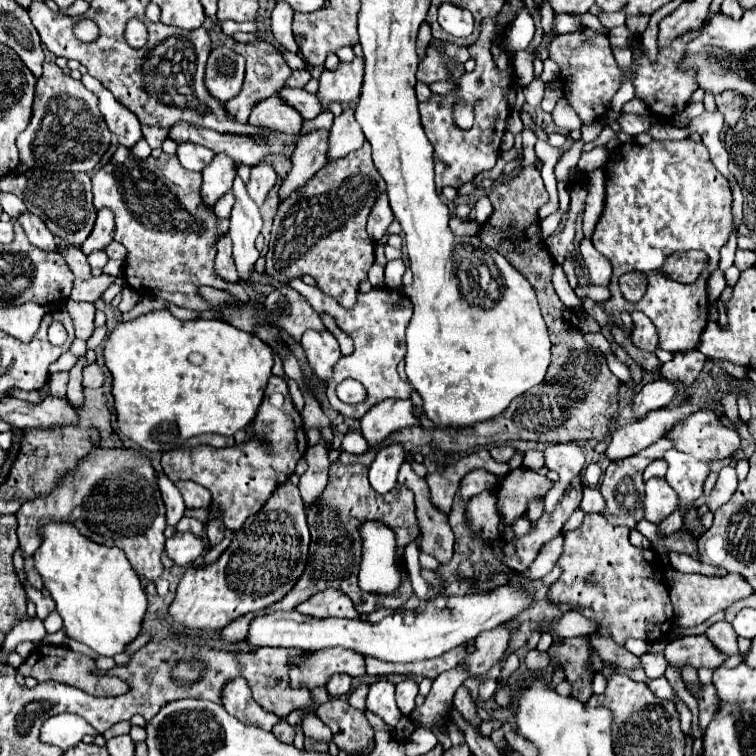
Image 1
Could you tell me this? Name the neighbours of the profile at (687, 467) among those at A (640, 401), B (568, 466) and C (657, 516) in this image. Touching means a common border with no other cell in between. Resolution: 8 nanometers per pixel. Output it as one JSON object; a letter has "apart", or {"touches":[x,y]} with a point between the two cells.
{"A":"apart","B":"apart","C":{"touches":[673,490]}}

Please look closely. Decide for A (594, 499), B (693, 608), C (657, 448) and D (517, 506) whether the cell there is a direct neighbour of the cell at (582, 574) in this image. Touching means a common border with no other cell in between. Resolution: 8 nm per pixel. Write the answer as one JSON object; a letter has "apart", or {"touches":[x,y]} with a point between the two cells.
{"A":{"touches":[594,512]},"B":{"touches":[672,606]},"C":{"touches":[615,524]},"D":"apart"}

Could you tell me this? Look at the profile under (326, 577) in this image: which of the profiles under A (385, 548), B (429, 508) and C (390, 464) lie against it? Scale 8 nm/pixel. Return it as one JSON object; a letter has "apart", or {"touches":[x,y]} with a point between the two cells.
{"A":{"touches":[361,557]},"B":{"touches":[413,502]},"C":{"touches":[374,488]}}

